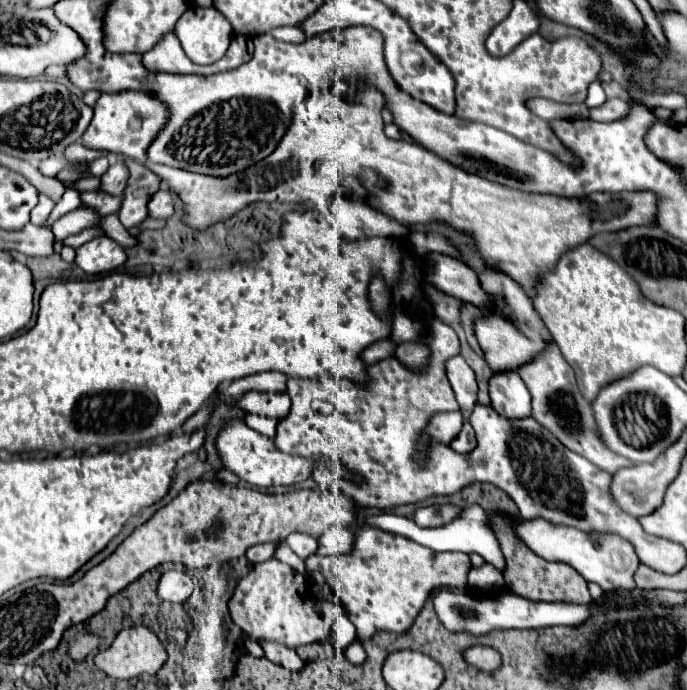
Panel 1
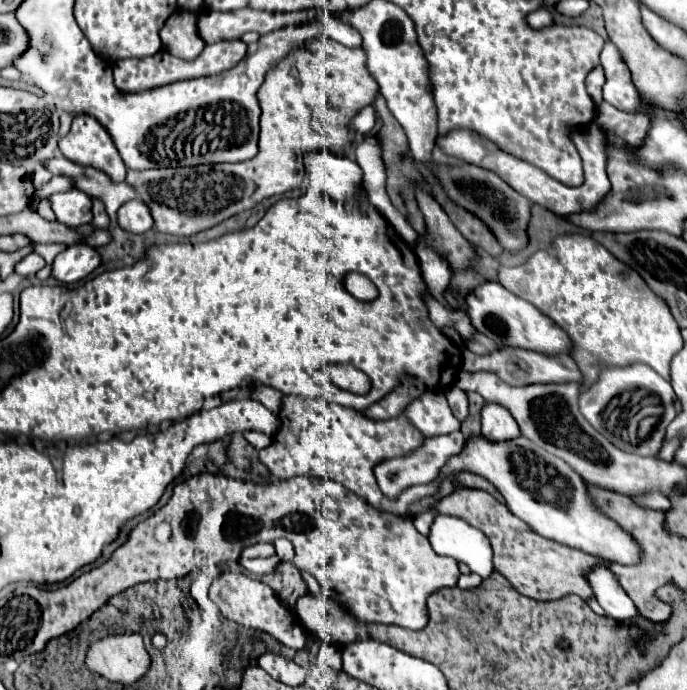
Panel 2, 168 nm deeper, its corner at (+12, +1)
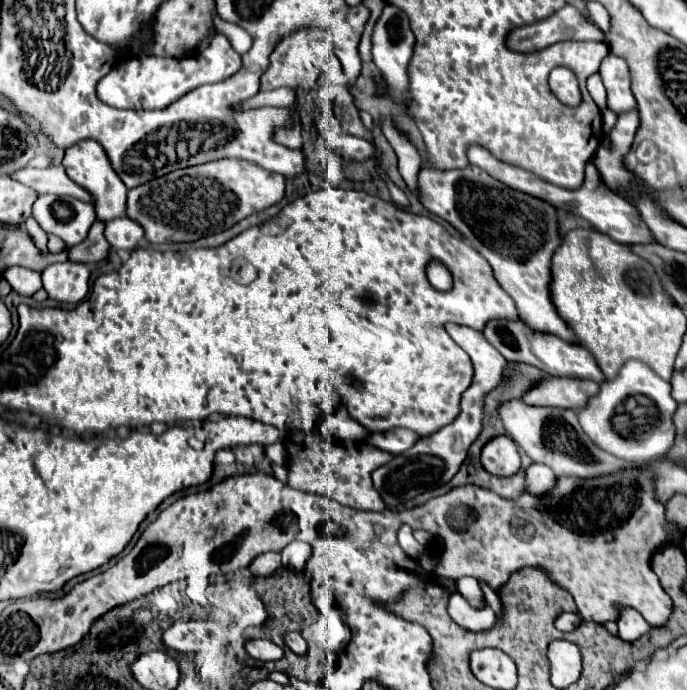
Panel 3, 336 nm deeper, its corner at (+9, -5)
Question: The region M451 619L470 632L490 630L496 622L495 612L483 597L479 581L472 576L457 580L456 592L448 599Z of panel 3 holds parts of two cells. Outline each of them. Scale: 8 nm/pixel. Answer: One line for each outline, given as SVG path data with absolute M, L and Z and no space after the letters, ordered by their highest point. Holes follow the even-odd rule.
M472 576L459 578L457 580L456 592L463 594L474 608L479 608L484 604L485 599L479 581L476 578L472 578Z
M459 592L450 595L448 599L448 611L451 619L470 632L481 632L490 630L496 622L495 612L488 601L484 601L483 606L474 608L469 600Z

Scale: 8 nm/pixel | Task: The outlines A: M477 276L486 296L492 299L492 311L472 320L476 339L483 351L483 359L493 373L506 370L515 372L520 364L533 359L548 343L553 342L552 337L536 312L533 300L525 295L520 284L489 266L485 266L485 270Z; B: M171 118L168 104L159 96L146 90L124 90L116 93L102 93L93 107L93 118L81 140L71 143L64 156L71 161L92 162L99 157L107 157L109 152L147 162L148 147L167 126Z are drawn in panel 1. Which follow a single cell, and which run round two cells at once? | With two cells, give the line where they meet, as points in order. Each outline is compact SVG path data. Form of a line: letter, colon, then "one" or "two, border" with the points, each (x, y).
A: one
B: two, border (81, 140), (84, 145), (90, 148), (109, 151)

